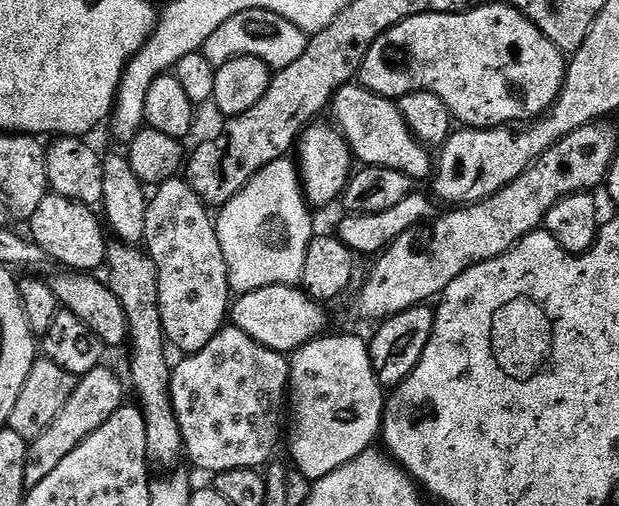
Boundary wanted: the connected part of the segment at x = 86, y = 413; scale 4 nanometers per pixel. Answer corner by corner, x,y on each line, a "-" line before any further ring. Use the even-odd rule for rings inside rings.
108,366
90,370
90,374
77,379
74,394
70,394
70,402
66,402
62,414
58,414
58,418
54,418
54,422
38,439
29,443
28,453
26,454
26,489
38,486
38,482
45,480
69,454
74,454
74,450
78,450
78,446
82,446
82,442
86,442
86,438
90,438
90,434
94,434
94,430
98,430
98,426
110,422
112,415
120,408
125,407
124,388
126,392
125,381
123,384
120,381
119,374
111,372

